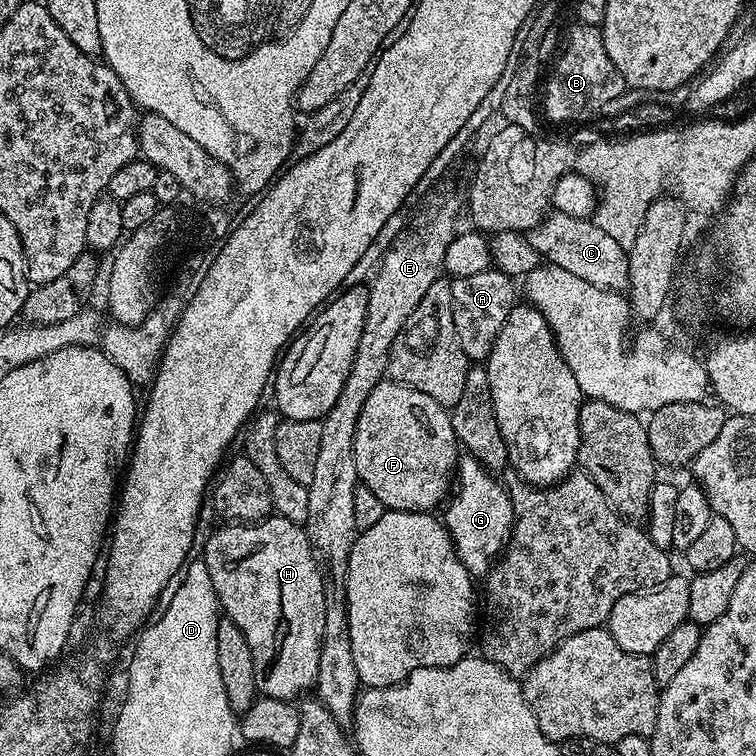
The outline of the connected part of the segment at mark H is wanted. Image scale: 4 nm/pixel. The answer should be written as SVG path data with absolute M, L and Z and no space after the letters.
M275 514L269 516L266 520L254 524L228 522L220 527L224 528L218 529L205 542L204 553L202 553L206 570L210 570L210 582L214 582L216 599L220 601L223 615L229 616L234 622L234 626L238 626L238 630L242 630L242 634L246 634L246 643L250 645L250 654L254 658L257 693L260 696L269 696L275 700L295 701L297 698L303 697L316 683L318 662L320 661L320 639L322 638L322 628L324 626L324 619L326 618L326 598L324 597L326 576L322 571L321 565L318 563L317 557L314 555L312 545L308 542L308 533L301 525L290 522L286 518Z

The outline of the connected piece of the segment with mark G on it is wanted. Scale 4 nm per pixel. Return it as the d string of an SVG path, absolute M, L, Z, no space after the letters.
M461 455L454 473L454 487L442 508L442 523L456 548L456 557L476 578L483 577L505 551L512 538L512 525L516 522L507 487L491 475L495 476L477 457Z

